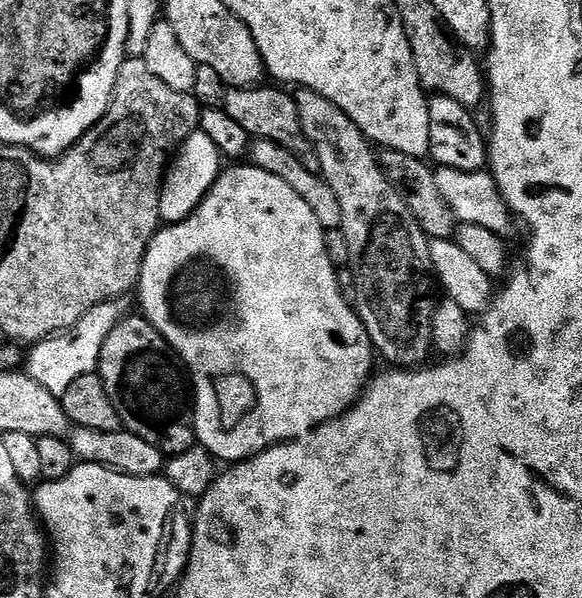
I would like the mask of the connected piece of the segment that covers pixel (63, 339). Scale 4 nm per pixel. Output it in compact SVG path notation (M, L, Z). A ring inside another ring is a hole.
M122 300L96 304L92 312L84 312L84 316L71 330L64 330L61 334L54 334L42 342L33 343L29 347L30 355L27 358L25 355L24 358L25 373L30 374L32 380L44 384L48 392L59 396L68 392L69 386L75 380L80 380L80 376L88 376L97 371L100 348L104 348L104 340L108 340L108 332L112 332L112 328L116 328L116 324L121 322L127 313L126 304Z

